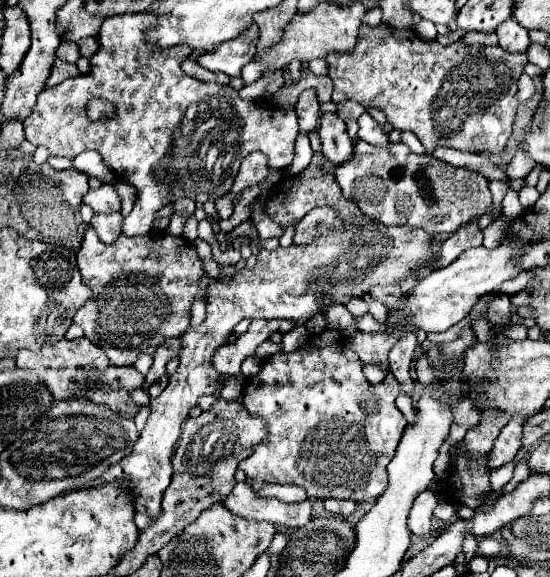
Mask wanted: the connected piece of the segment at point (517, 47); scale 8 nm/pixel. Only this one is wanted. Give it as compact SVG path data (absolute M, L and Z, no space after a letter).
M509 17L501 25L497 25L497 35L499 35L499 45L503 49L509 49L511 53L523 53L523 51L527 51L529 43L531 43L527 29L517 25L517 21L513 21L513 17Z

